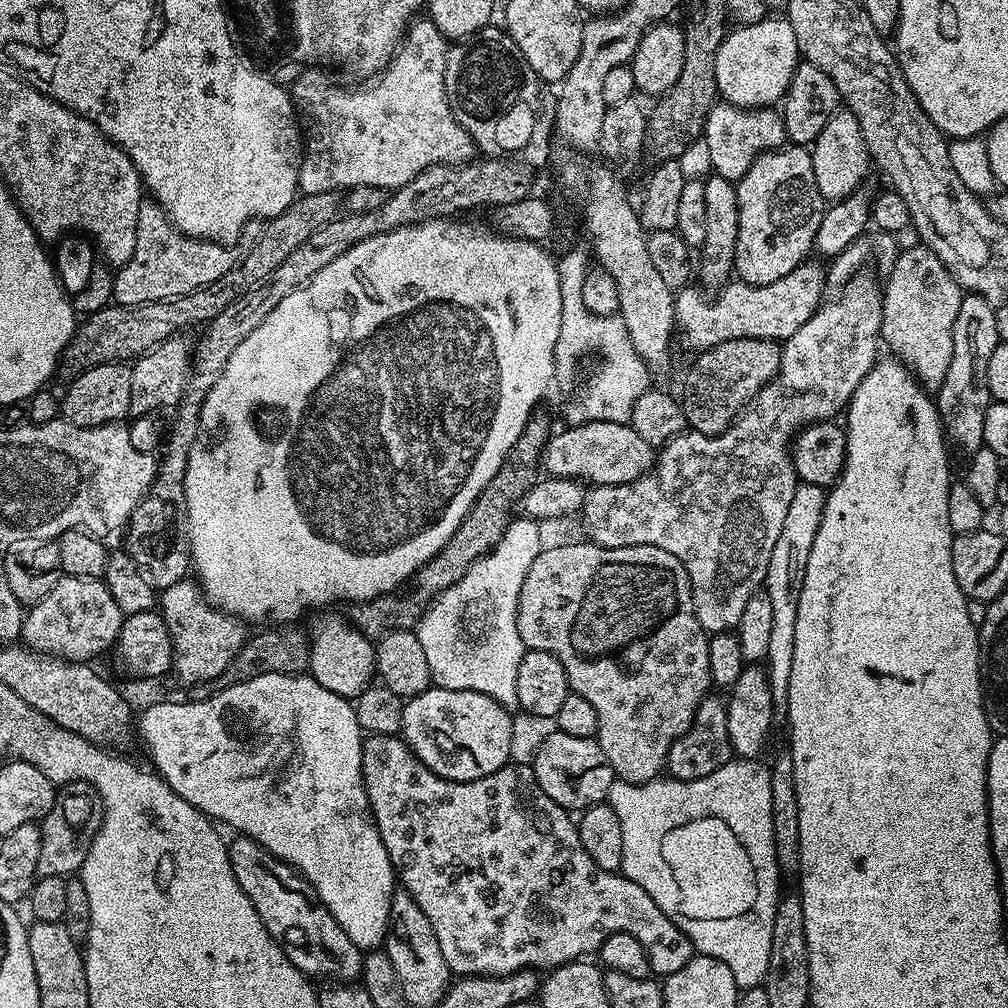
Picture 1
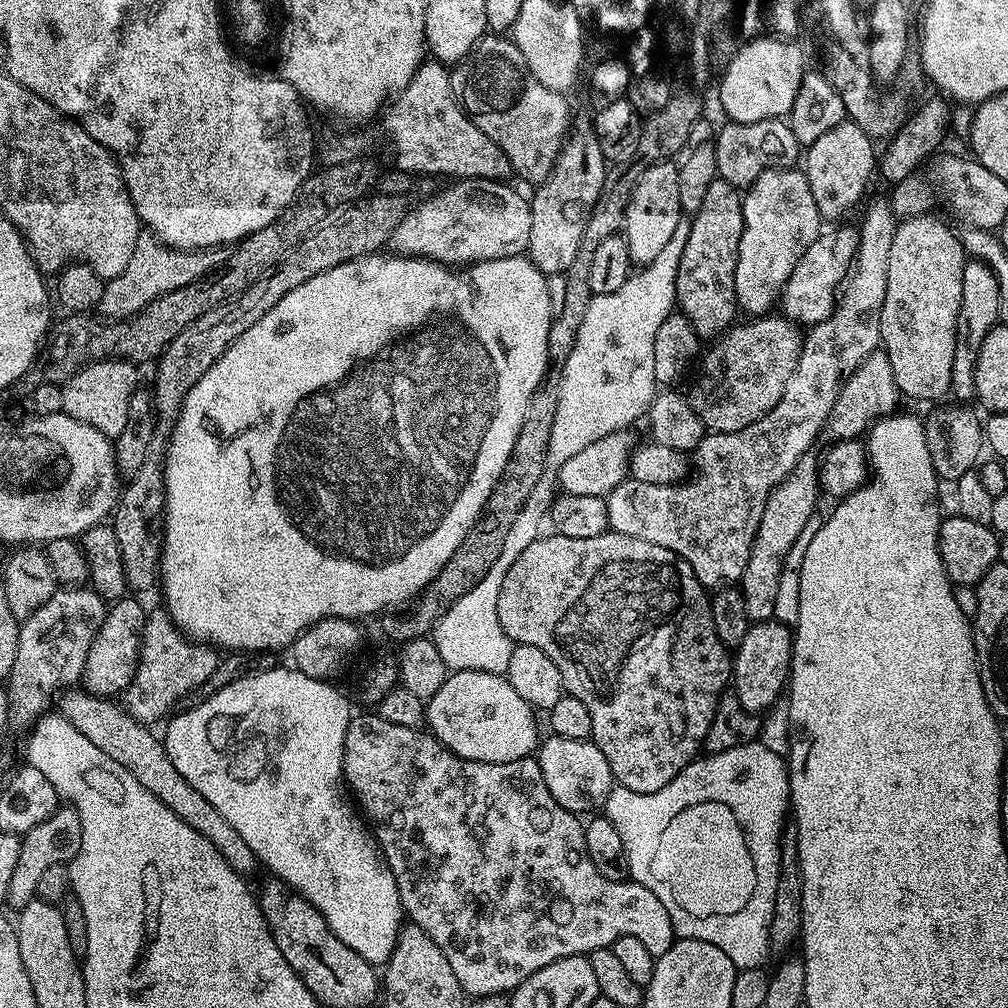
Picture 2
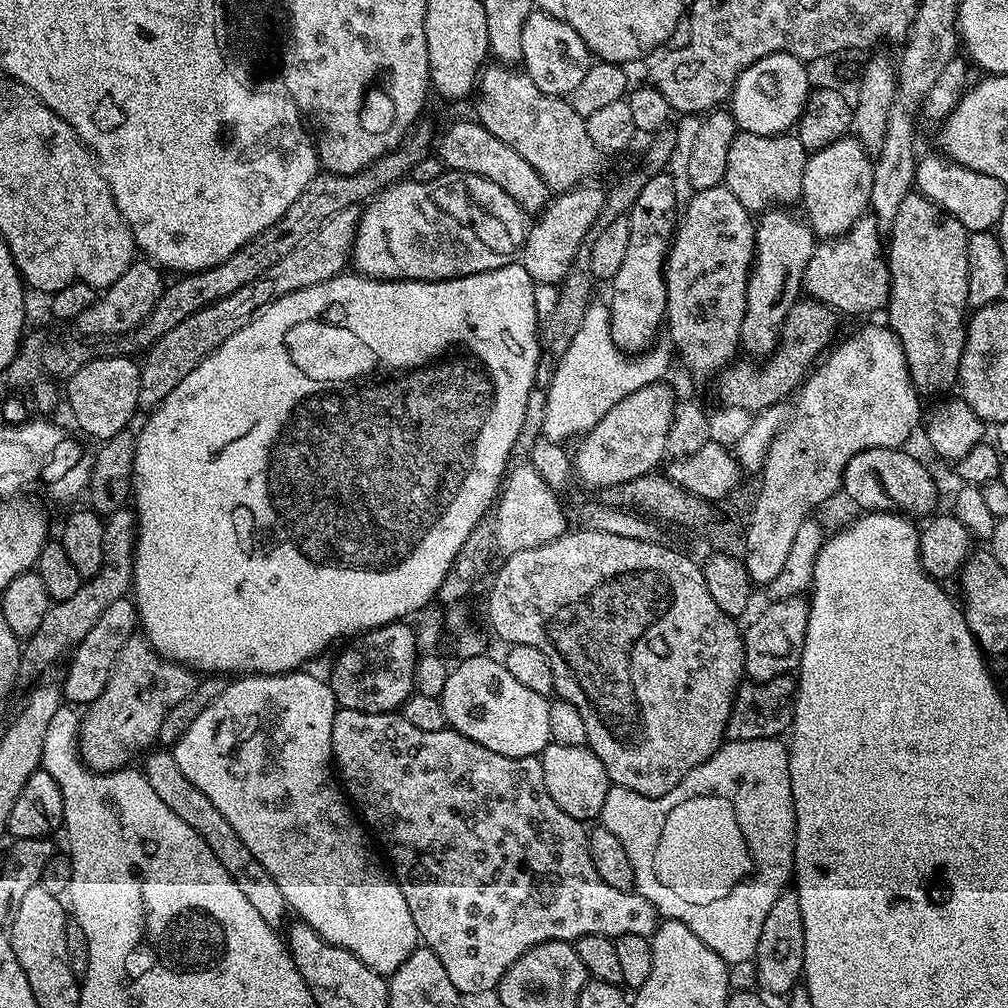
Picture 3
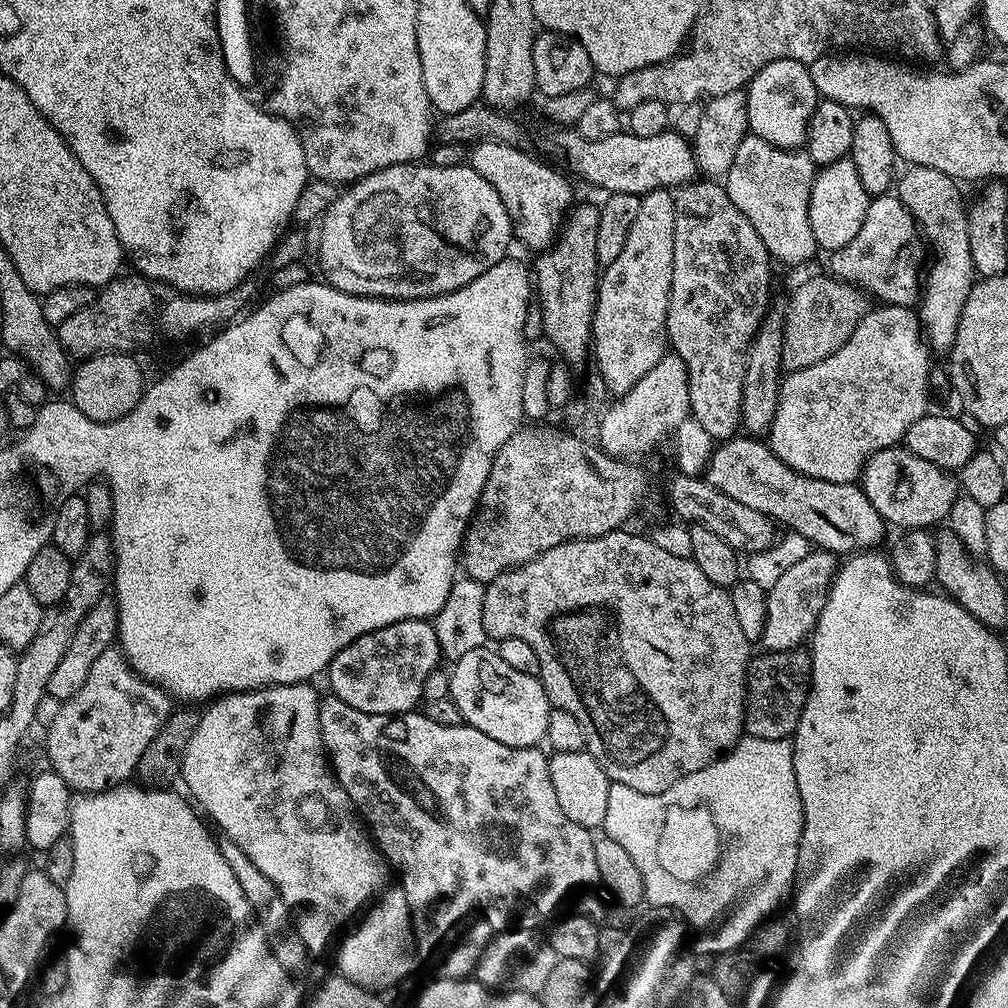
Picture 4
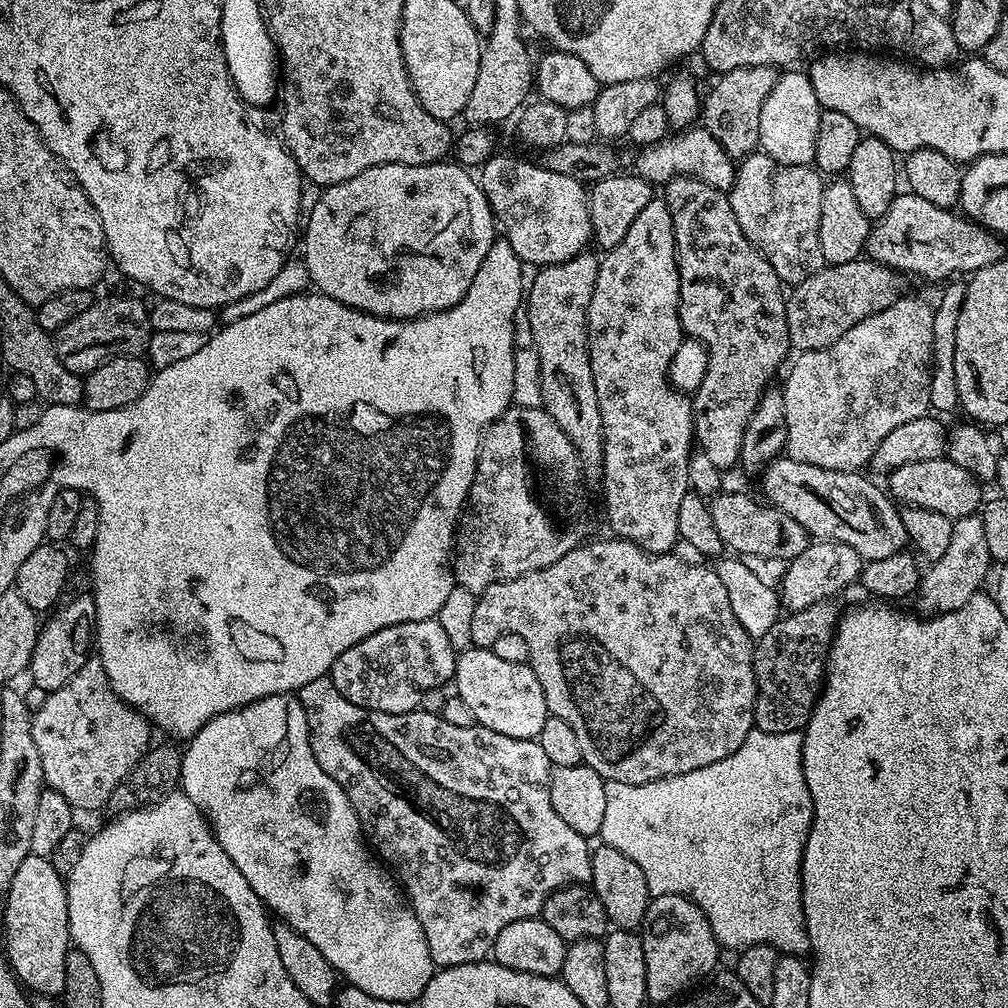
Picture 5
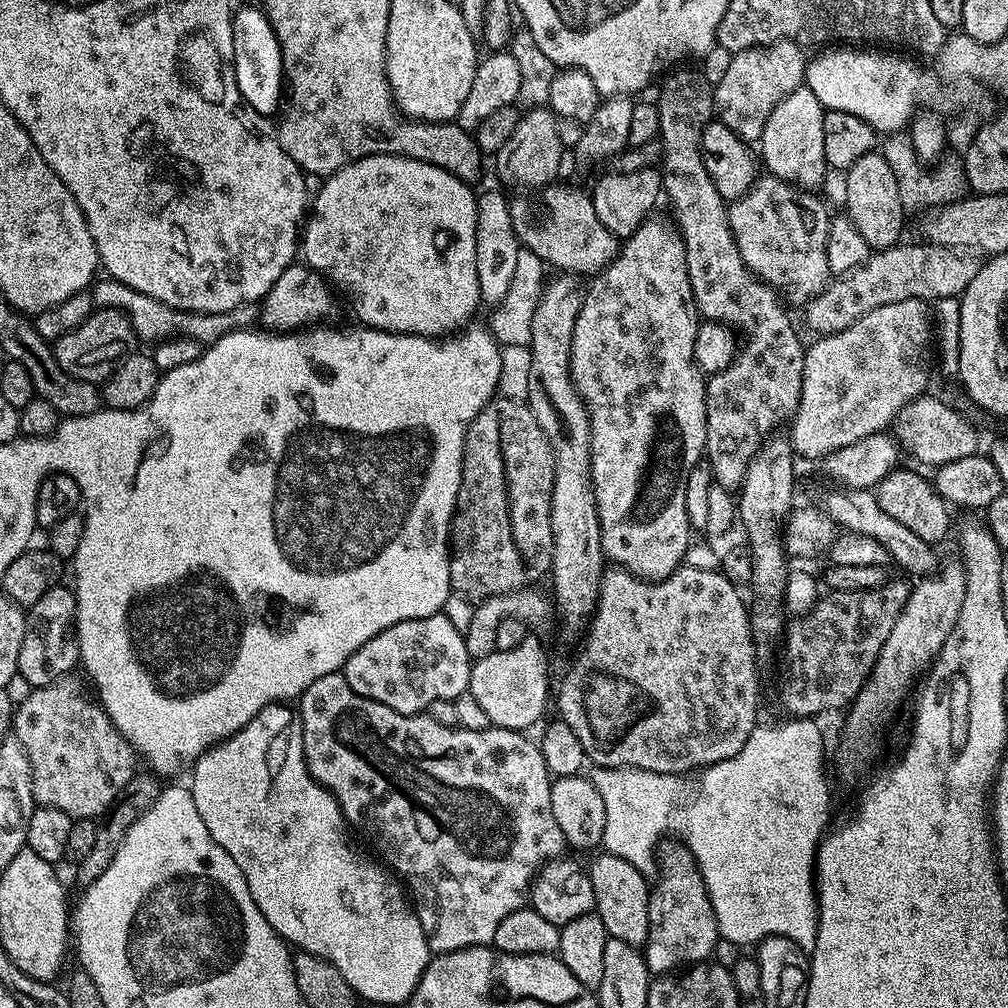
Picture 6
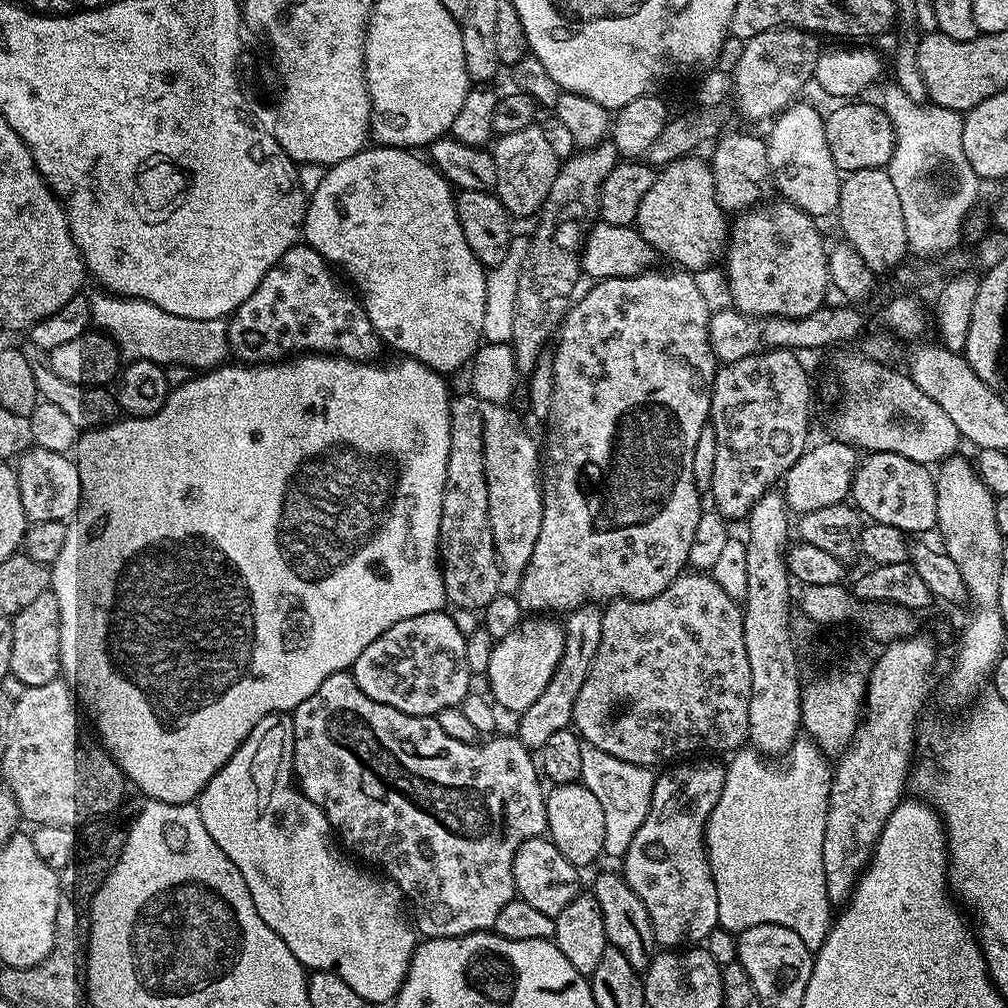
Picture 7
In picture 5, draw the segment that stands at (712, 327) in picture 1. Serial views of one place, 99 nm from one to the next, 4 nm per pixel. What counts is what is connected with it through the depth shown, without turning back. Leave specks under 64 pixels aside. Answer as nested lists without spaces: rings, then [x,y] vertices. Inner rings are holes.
[[[904,190],[892,199],[886,214],[871,225],[866,252],[871,259],[909,277],[944,280],[955,272],[971,274],[982,270],[982,266],[1005,259],[1004,244],[1000,240],[1003,239],[997,233],[959,211],[934,205]]]

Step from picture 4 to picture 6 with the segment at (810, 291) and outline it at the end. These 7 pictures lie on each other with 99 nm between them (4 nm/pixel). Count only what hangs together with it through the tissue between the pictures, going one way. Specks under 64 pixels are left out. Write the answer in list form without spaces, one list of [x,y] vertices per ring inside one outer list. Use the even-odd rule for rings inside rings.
[[[897,243],[891,248],[873,251],[864,264],[851,268],[844,275],[837,275],[817,296],[803,305],[804,320],[812,334],[833,336],[846,330],[858,318],[878,310],[878,306],[890,306],[890,302],[922,299],[935,302],[959,297],[966,286],[978,274],[981,261],[975,255],[960,250],[939,248],[937,244]]]

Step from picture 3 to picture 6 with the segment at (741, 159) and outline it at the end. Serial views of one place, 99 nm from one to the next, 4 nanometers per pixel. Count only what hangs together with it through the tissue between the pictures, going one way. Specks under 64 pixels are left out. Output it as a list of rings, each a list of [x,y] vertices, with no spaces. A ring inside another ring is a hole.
[[[771,174],[757,175],[756,181],[748,188],[748,193],[744,196],[739,196],[738,199],[731,201],[731,203],[728,204],[728,225],[734,234],[734,242],[738,246],[738,254],[742,254],[742,262],[756,275],[757,280],[763,280],[764,283],[770,285],[770,287],[783,297],[789,305],[791,305],[790,303],[797,304],[797,306],[807,304],[808,301],[814,299],[830,282],[830,273],[827,266],[827,236],[829,221],[830,213],[828,214],[827,210],[824,209],[823,202],[816,197],[816,194],[798,188],[795,184],[787,184],[785,180],[780,180],[777,176]]]

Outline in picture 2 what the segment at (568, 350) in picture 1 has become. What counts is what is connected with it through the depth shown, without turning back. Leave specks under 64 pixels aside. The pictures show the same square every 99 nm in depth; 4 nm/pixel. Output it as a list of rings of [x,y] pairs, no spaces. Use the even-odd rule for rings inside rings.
[[[681,216],[673,237],[666,242],[665,248],[653,262],[629,273],[626,282],[611,294],[592,296],[586,311],[576,328],[574,346],[563,364],[563,374],[559,384],[557,413],[554,414],[553,429],[550,430],[550,442],[547,443],[547,460],[544,473],[548,476],[559,475],[561,466],[569,458],[592,445],[598,438],[608,433],[623,431],[632,426],[647,410],[658,392],[654,376],[654,341],[656,333],[666,318],[677,307],[677,274],[686,241],[690,236],[692,221]]]

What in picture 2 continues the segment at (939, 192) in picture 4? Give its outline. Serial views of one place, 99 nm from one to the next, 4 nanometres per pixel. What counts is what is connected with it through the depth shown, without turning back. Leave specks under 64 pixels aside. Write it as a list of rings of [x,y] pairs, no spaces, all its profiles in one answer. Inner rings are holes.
[[[930,214],[899,221],[890,246],[886,297],[879,319],[883,351],[891,363],[901,395],[930,402],[948,396],[952,389],[954,349],[957,346],[958,309],[962,300],[963,273],[968,261],[963,241]]]

